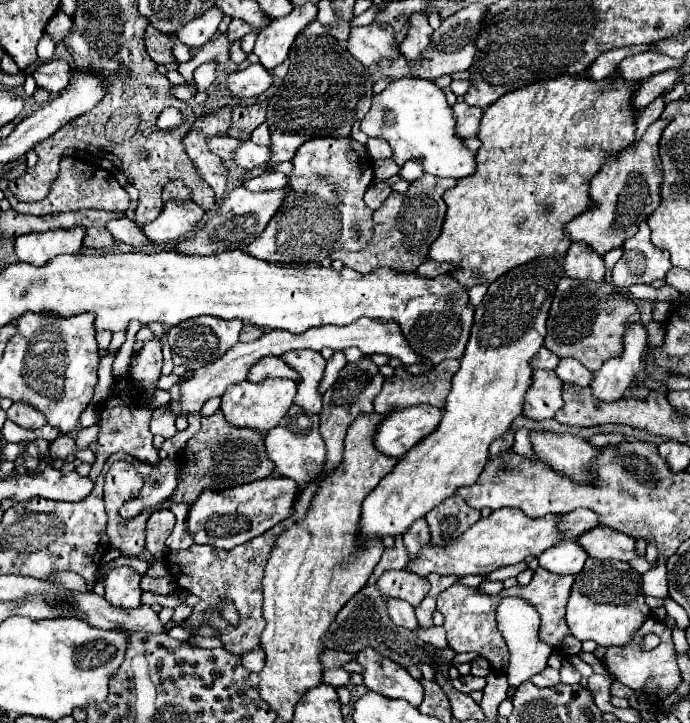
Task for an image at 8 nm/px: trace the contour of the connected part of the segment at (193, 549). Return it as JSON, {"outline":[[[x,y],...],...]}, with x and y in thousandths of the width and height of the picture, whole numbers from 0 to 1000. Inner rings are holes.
{"outline":[[[407,725],[399,728],[399,730],[393,730],[393,733],[387,733],[387,736],[381,736],[378,741],[372,741],[372,744],[355,750],[355,752],[349,752],[349,755],[335,758],[335,761],[314,761],[314,758],[309,758],[309,755],[303,755],[303,752],[294,752],[294,755],[280,752],[280,755],[274,755],[271,761],[257,761],[257,763],[245,763],[245,766],[242,766],[242,786],[245,786],[245,794],[254,799],[257,811],[290,827],[290,833],[283,838],[283,844],[280,844],[274,860],[277,860],[280,866],[288,866],[288,869],[291,869],[294,863],[300,863],[312,866],[312,869],[317,869],[317,871],[323,871],[323,877],[320,877],[317,882],[323,885],[326,896],[329,896],[335,905],[352,905],[352,902],[358,902],[358,899],[375,896],[375,880],[378,880],[378,874],[381,874],[381,869],[384,869],[384,855],[381,855],[381,844],[378,844],[378,838],[381,838],[381,811],[378,811],[378,805],[381,805],[381,788],[384,788],[387,769],[390,769],[390,763],[393,763],[393,758],[396,758],[396,752],[399,752],[404,736],[410,736],[410,728],[407,728]],[[329,830],[343,838],[343,846],[346,846],[346,863],[343,863],[343,866],[329,866],[329,858],[320,855],[314,842],[300,845],[307,840],[314,840],[320,833],[329,833]]]}

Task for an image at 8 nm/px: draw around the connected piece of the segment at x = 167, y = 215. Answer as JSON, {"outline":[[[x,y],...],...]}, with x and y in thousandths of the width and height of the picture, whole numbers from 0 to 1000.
{"outline":[[[242,277],[236,282],[233,296],[219,310],[210,310],[207,321],[219,335],[225,335],[233,343],[251,340],[286,315],[294,296],[297,293],[283,279]]]}

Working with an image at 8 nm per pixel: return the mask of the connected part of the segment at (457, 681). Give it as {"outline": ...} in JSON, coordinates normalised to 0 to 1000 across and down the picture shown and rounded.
{"outline":[[[683,932],[680,935],[665,935],[665,938],[654,938],[651,943],[654,943],[654,949],[659,954],[665,954],[671,960],[680,960],[686,954],[700,954],[703,946],[706,946],[703,938],[691,938],[691,935],[683,935]]]}

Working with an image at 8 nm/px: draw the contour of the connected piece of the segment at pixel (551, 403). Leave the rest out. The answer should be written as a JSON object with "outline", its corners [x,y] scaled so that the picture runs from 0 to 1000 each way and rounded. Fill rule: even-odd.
{"outline":[[[775,512],[772,531],[761,545],[758,573],[772,581],[801,578],[804,570],[816,562],[813,537],[816,528],[801,512]]]}

